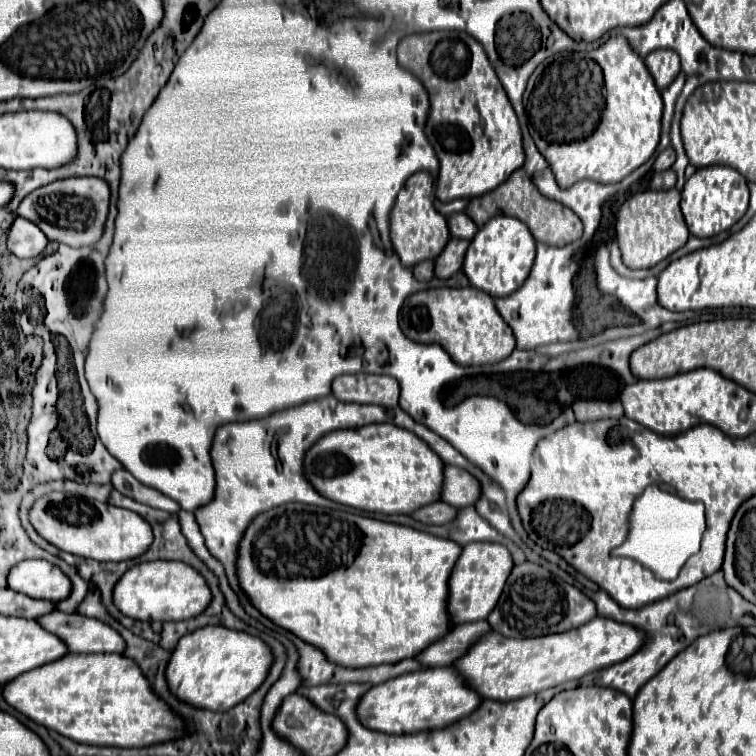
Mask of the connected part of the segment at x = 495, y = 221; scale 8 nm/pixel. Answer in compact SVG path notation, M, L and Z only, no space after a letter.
M493 216L473 236L465 252L463 272L469 278L471 286L487 292L493 298L499 298L513 294L513 290L517 290L525 282L533 266L533 260L535 260L535 240L529 234L529 228L517 218Z

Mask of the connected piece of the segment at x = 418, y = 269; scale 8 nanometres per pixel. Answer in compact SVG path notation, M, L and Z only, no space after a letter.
M425 260L417 266L413 266L413 276L419 280L419 282L429 282L433 278L433 262Z

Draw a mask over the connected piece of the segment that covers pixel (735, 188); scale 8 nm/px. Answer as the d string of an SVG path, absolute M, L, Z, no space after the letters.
M707 166L699 168L683 186L681 210L687 228L697 238L709 238L723 230L729 230L735 222L743 218L749 204L747 180L729 166Z

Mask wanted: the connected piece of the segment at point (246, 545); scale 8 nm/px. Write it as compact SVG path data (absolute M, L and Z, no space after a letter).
M293 502L251 520L239 542L235 566L241 590L265 618L319 648L329 662L363 668L415 658L427 644L453 628L445 620L445 584L459 554L461 548L453 540L429 536L409 526Z

